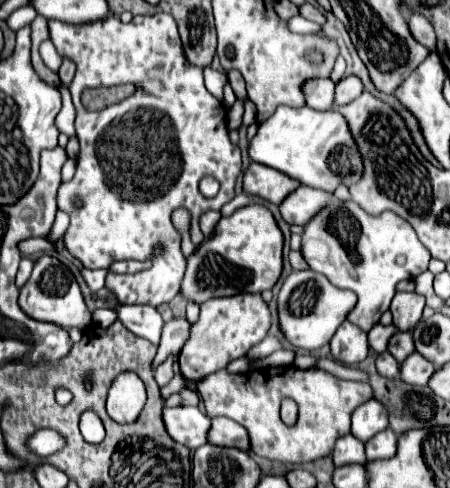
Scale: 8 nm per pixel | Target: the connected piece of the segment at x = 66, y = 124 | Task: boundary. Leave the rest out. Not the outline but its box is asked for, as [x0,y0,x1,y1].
[56,88,74,136]

